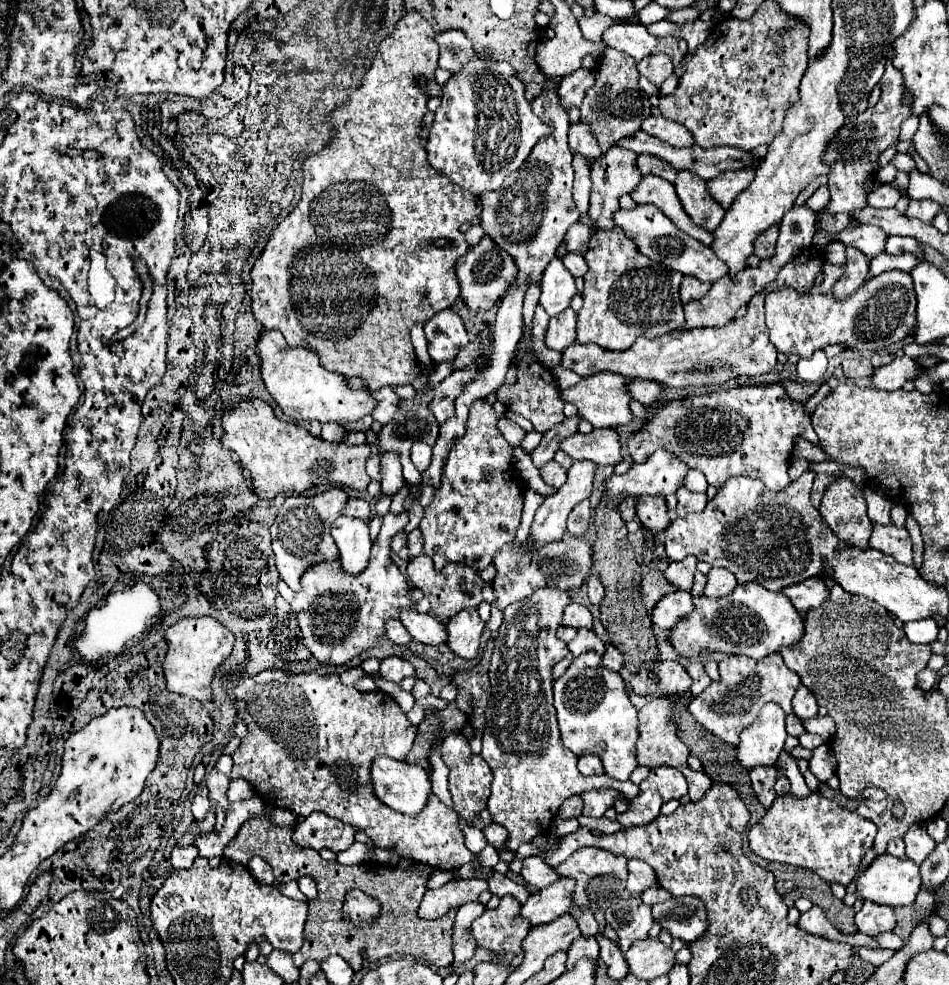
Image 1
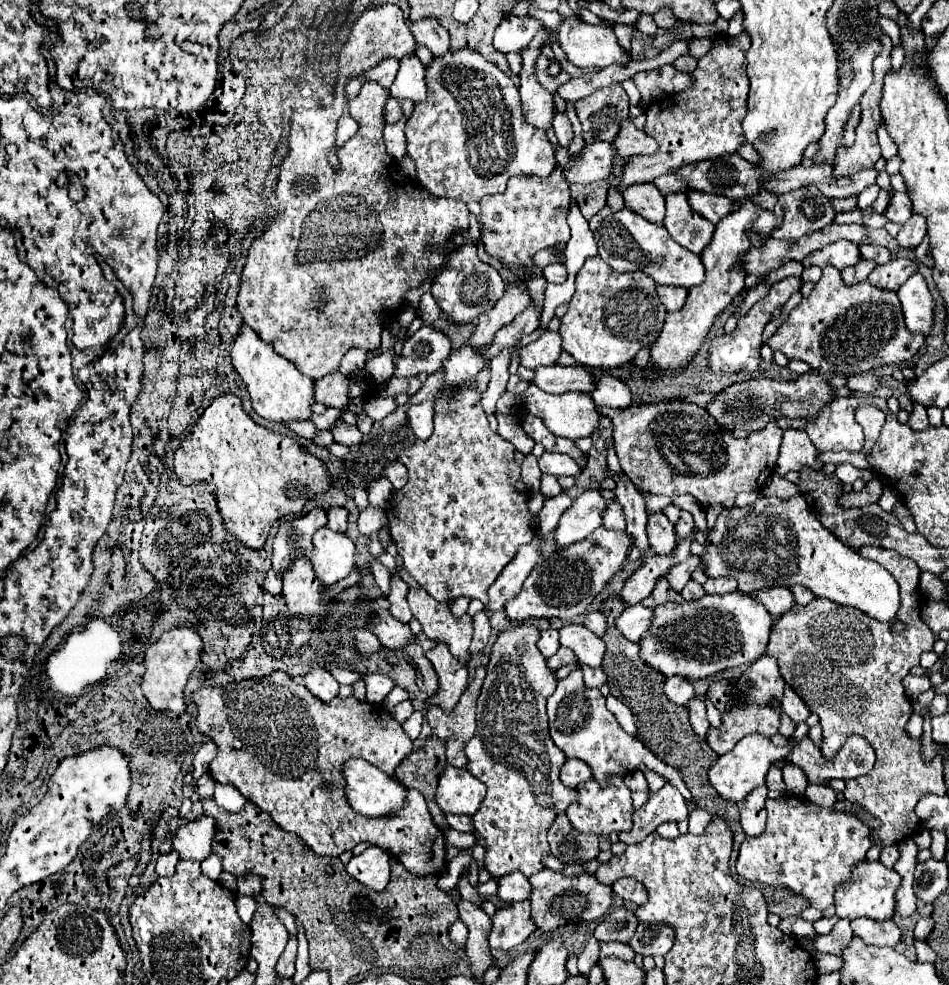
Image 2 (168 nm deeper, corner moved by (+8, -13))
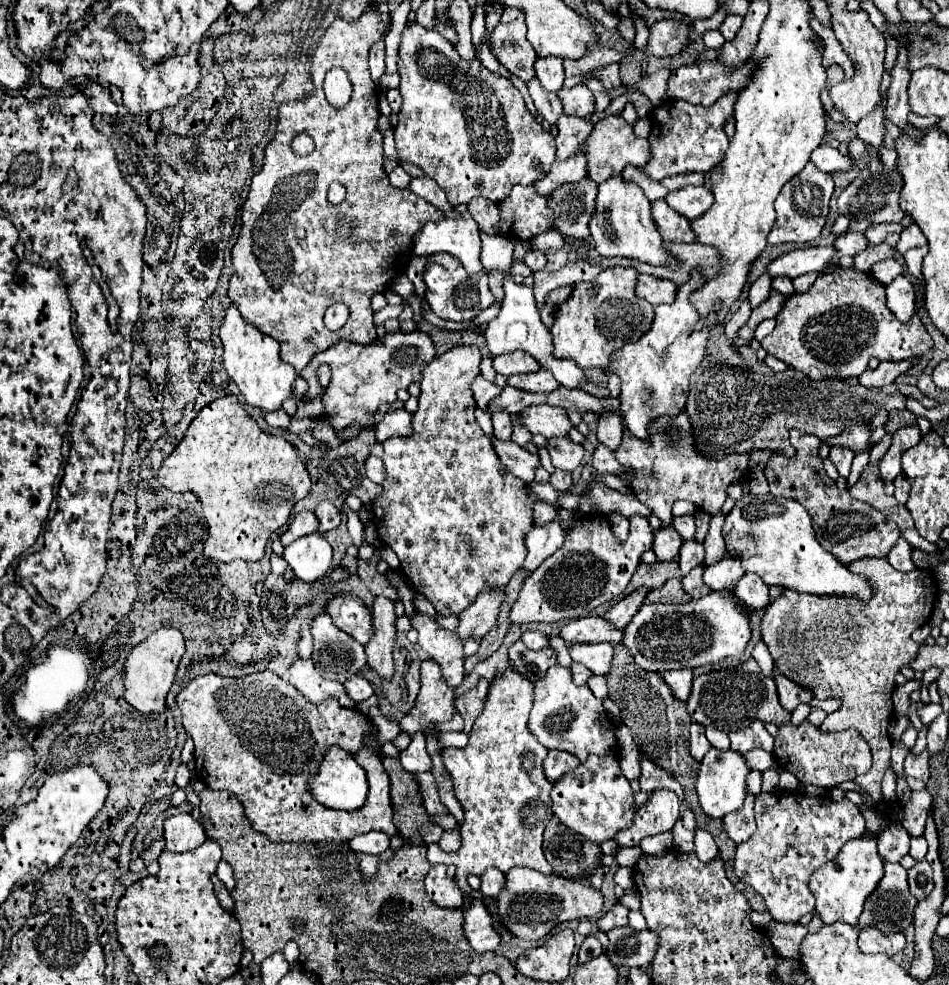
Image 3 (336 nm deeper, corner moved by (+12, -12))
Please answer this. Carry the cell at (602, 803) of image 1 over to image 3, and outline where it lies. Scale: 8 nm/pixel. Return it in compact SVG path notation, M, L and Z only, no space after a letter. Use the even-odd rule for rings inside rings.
M591 754L583 764L575 770L569 770L553 784L551 790L551 810L559 818L563 826L581 834L589 842L603 844L605 840L615 838L615 834L627 826L631 826L635 816L635 798L629 780L623 776L619 768L619 760L615 756L595 756Z

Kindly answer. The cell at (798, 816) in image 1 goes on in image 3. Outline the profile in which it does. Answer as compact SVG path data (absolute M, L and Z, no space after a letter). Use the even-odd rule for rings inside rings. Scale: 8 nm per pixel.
M785 790L761 792L759 796L755 796L755 822L757 822L755 834L745 844L737 846L733 868L739 880L753 886L763 896L771 918L779 922L799 922L803 914L815 910L815 898L807 888L809 876L823 864L833 860L847 840L861 838L865 834L865 818L861 816L859 808L847 798L833 802L829 798L811 798L799 792Z

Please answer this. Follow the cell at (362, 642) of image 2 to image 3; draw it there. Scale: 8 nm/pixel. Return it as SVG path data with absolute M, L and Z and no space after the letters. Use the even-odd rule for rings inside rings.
M319 614L311 624L313 654L311 660L327 680L345 682L355 676L367 662L365 650L349 634L341 632L327 614Z

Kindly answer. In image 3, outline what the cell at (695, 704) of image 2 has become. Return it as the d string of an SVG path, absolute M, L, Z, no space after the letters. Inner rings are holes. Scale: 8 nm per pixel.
M697 722L691 724L691 738L689 738L689 748L691 748L691 756L701 762L703 756L711 750L711 744L709 740L705 738L705 728Z

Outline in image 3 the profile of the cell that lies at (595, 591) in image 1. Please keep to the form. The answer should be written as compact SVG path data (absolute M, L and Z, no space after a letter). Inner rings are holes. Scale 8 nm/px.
M587 616L569 620L559 636L565 640L567 648L575 644L597 644L597 642L611 642L619 644L623 640L623 630L615 630L605 618L599 616Z

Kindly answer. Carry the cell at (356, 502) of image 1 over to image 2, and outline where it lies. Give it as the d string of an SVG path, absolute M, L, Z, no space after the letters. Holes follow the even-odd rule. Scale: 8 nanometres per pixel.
M329 507L327 509L329 523L327 527L331 531L347 531L347 521L349 521L349 511L343 507Z

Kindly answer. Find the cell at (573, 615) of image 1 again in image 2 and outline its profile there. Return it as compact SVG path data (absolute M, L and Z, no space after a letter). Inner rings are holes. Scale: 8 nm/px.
M569 623L559 629L561 633L561 645L575 651L575 655L581 659L581 665L599 667L601 659L605 655L605 643L587 627Z

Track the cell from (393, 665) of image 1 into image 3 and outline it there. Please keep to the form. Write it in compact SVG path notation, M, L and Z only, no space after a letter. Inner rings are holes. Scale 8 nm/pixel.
M359 674L349 678L343 686L345 686L345 692L349 694L349 698L353 702L361 702L361 700L367 700L369 696L373 696L373 686Z

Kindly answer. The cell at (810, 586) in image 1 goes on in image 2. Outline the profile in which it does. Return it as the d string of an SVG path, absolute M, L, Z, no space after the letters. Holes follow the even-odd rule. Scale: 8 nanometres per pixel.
M771 587L771 589L761 589L757 593L757 599L767 607L767 611L777 619L783 613L791 611L795 607L793 593L787 587Z

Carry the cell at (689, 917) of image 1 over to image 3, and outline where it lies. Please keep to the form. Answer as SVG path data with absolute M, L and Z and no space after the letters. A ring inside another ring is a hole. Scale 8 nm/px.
M623 926L609 930L607 936L609 944L605 954L615 968L647 968L653 962L659 938L651 930L637 932L631 926Z

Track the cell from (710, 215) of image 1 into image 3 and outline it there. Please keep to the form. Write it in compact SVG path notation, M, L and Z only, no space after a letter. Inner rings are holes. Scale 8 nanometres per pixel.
M655 200L651 204L651 214L655 218L655 224L659 226L663 240L671 242L695 242L695 234L689 226L689 220L683 218L679 212L667 206L665 200Z

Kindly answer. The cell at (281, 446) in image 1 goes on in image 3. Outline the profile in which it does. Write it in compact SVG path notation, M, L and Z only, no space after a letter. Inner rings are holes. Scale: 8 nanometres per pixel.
M223 396L223 398L217 398L217 400L213 400L211 404L207 404L207 406L197 414L197 418L189 424L187 434L183 436L183 440L179 442L179 446L163 460L163 464L161 464L161 468L159 468L157 476L155 476L155 480L157 480L161 486L165 486L167 490L171 490L171 492L193 492L193 494L197 496L197 500L199 500L201 506L203 506L203 514L205 514L205 520L207 520L207 532L209 532L209 536L207 536L207 540L205 540L205 544L203 544L203 554L205 554L207 558L213 558L213 560L219 560L219 562L231 562L231 560L237 560L237 558L241 558L241 560L253 560L253 562L255 562L255 560L261 560L263 554L265 554L265 544L267 544L267 540L271 538L271 534L277 532L281 526L287 524L289 514L291 514L291 508L293 508L299 500L303 500L303 498L309 494L309 490L311 490L309 474L307 474L305 464L303 464L303 460L299 458L297 450L295 450L287 440L283 440L283 438L279 438L279 436L265 434L265 432L257 426L257 422L255 422L237 402L239 402L237 396Z

